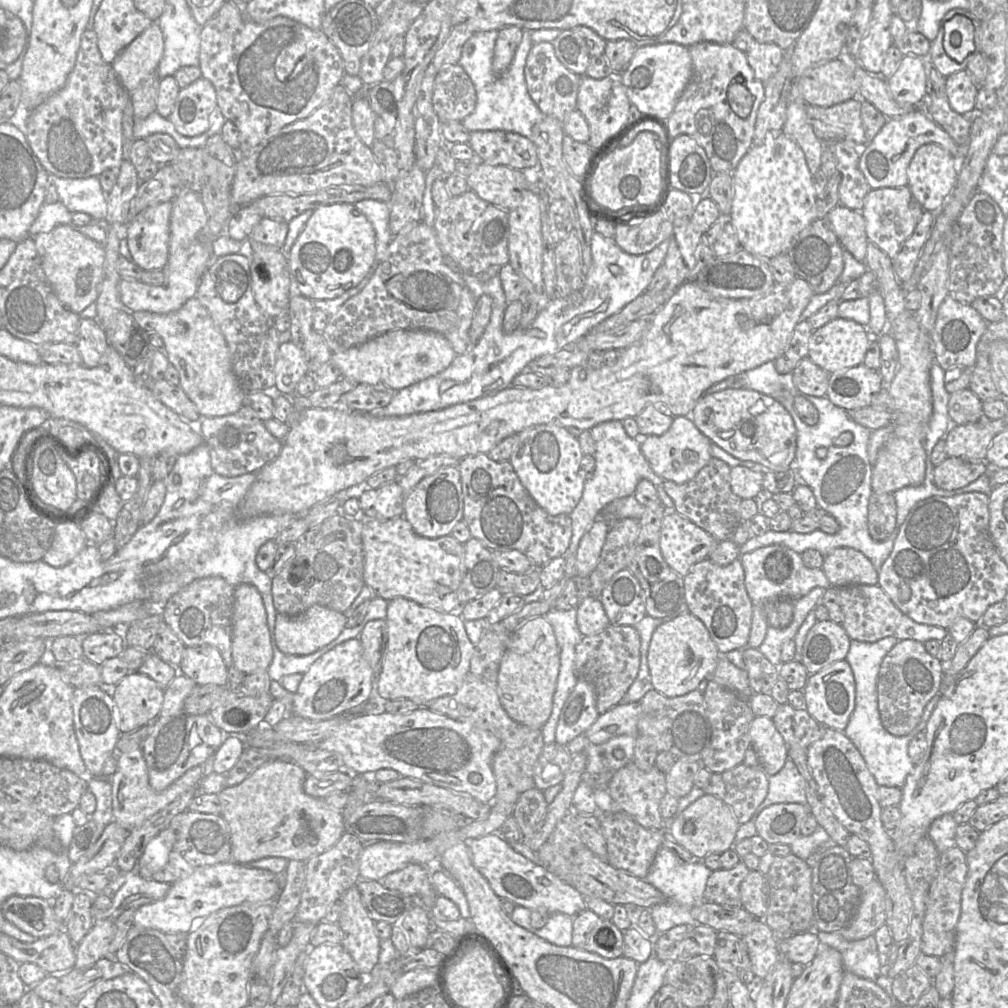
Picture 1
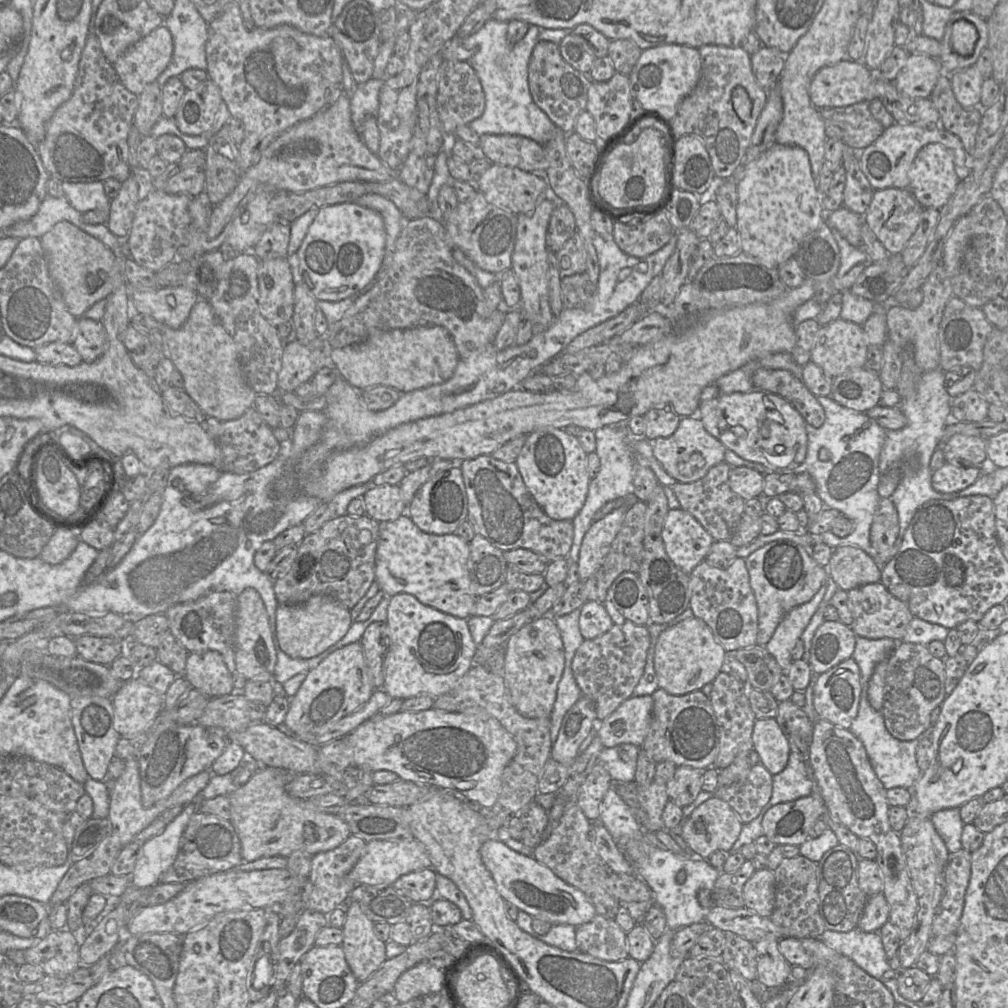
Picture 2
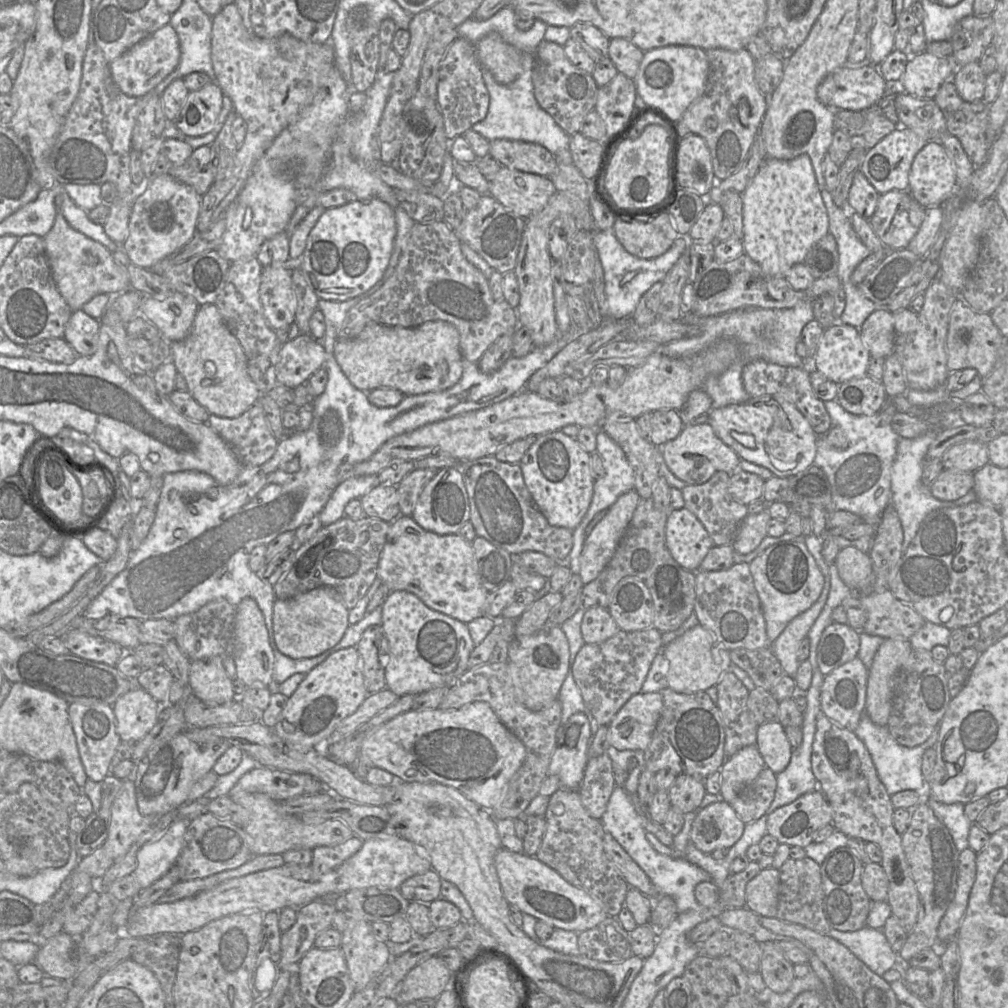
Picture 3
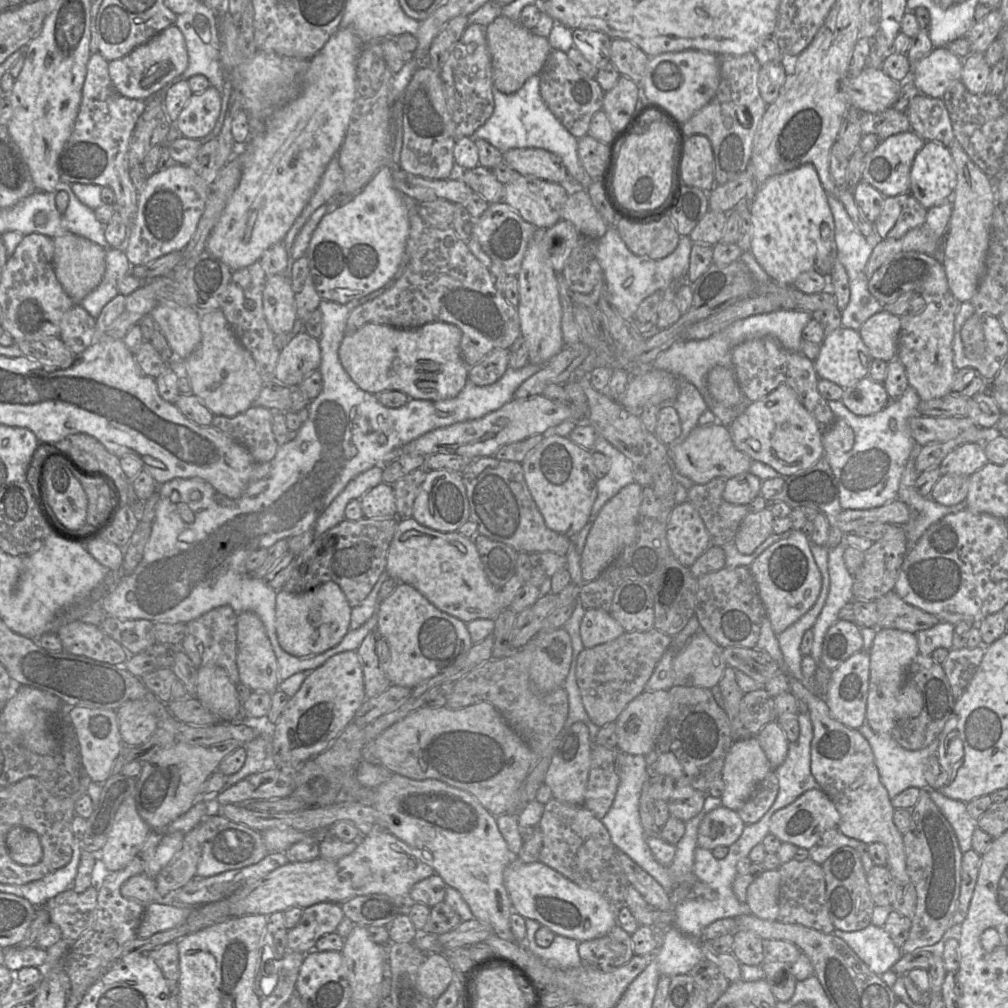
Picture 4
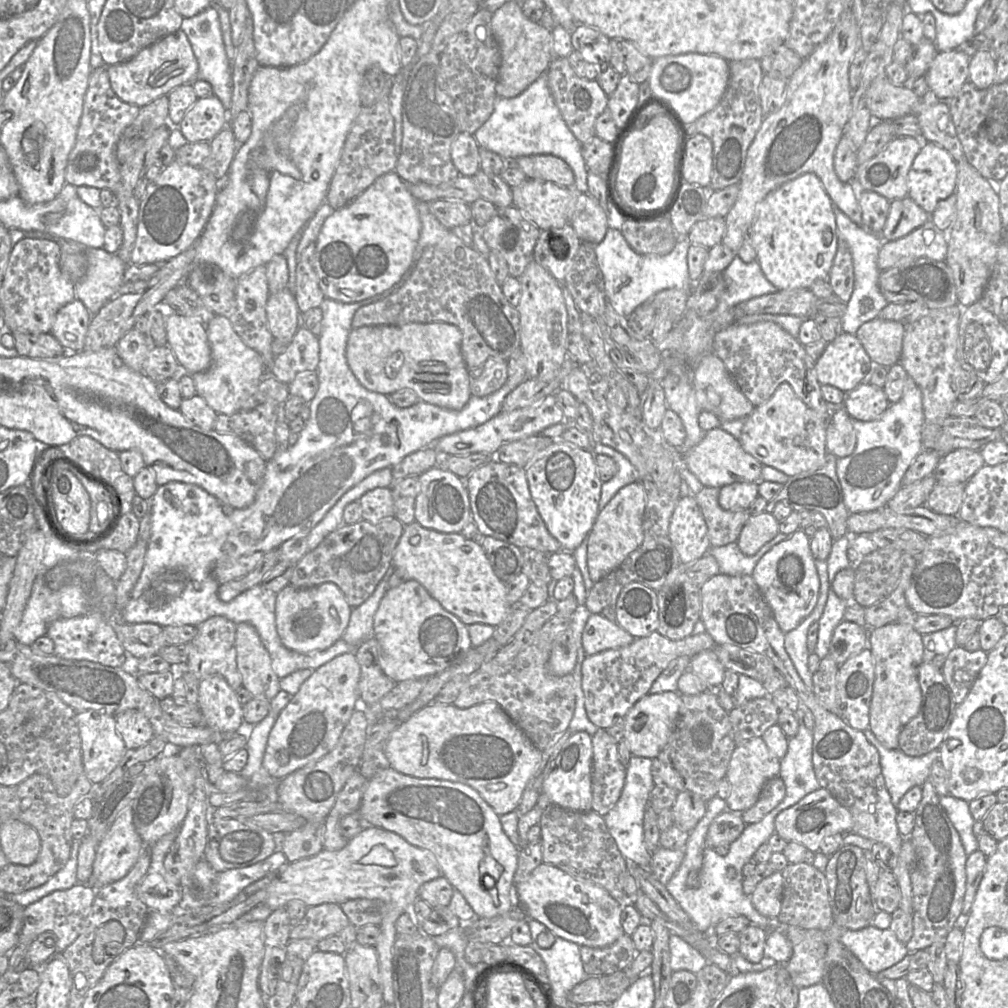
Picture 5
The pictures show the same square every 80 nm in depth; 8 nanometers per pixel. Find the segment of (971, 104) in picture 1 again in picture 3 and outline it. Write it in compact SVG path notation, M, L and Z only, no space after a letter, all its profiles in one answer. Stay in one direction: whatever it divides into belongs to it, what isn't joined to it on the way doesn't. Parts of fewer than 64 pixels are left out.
M972 62L957 67L950 80L953 81L959 96L971 103L982 100L986 77L978 62Z

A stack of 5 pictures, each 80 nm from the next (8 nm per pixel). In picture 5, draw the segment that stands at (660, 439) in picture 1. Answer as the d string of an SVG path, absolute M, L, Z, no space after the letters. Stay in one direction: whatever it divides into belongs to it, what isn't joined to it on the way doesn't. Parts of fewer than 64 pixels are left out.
M721 427L707 431L699 444L683 453L683 463L707 487L761 481L762 464L743 450L738 439Z

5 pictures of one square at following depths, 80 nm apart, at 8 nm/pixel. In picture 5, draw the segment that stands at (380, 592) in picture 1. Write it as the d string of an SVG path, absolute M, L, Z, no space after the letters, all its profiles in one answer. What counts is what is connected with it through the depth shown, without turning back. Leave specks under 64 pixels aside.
M416 521L405 525L393 553L392 566L403 572L407 580L420 583L445 610L466 626L481 623L497 627L511 607L507 600L507 584L495 575L482 545L474 539L465 538L461 533L438 532L422 527Z

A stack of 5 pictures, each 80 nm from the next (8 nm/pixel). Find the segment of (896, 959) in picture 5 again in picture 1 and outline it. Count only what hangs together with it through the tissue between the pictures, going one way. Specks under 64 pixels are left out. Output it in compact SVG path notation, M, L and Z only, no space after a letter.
M817 932L821 947L831 947L840 952L845 971L858 977L876 981L881 975L875 936L848 941L841 932Z

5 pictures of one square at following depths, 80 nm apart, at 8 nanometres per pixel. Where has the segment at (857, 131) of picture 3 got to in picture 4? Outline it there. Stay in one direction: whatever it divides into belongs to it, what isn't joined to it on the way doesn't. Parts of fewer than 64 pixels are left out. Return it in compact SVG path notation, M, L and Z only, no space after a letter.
M893 107L879 113L860 112L859 119L863 136L875 134L880 142L911 130L906 112L899 112Z

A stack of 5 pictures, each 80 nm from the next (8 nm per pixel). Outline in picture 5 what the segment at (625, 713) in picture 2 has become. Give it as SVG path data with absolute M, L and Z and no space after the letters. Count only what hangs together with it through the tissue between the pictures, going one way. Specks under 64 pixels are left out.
M665 691L646 694L632 706L624 716L624 740L633 756L653 759L660 753L674 731L681 705L681 694L678 691Z

